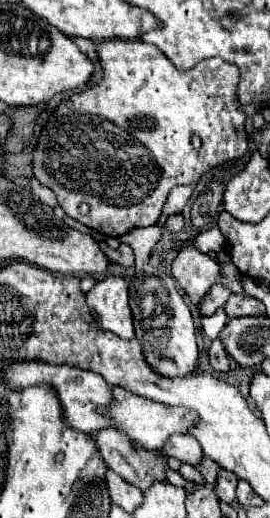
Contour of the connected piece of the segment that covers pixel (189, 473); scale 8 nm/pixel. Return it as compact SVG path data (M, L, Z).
M182 463L181 467L179 469L180 475L189 480L189 481L194 481L196 483L203 483L203 477L201 474L195 469L194 466L189 465L187 463Z

